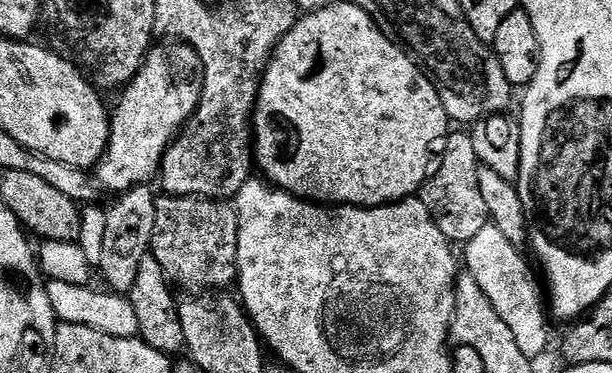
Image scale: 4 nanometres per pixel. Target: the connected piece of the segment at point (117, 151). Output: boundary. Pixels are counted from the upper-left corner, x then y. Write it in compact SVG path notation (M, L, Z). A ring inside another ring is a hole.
M165 40L154 45L145 63L120 93L121 103L111 114L109 147L95 167L95 181L102 191L123 194L135 186L152 183L161 173L165 150L181 133L201 103L205 70L197 53L184 42Z

